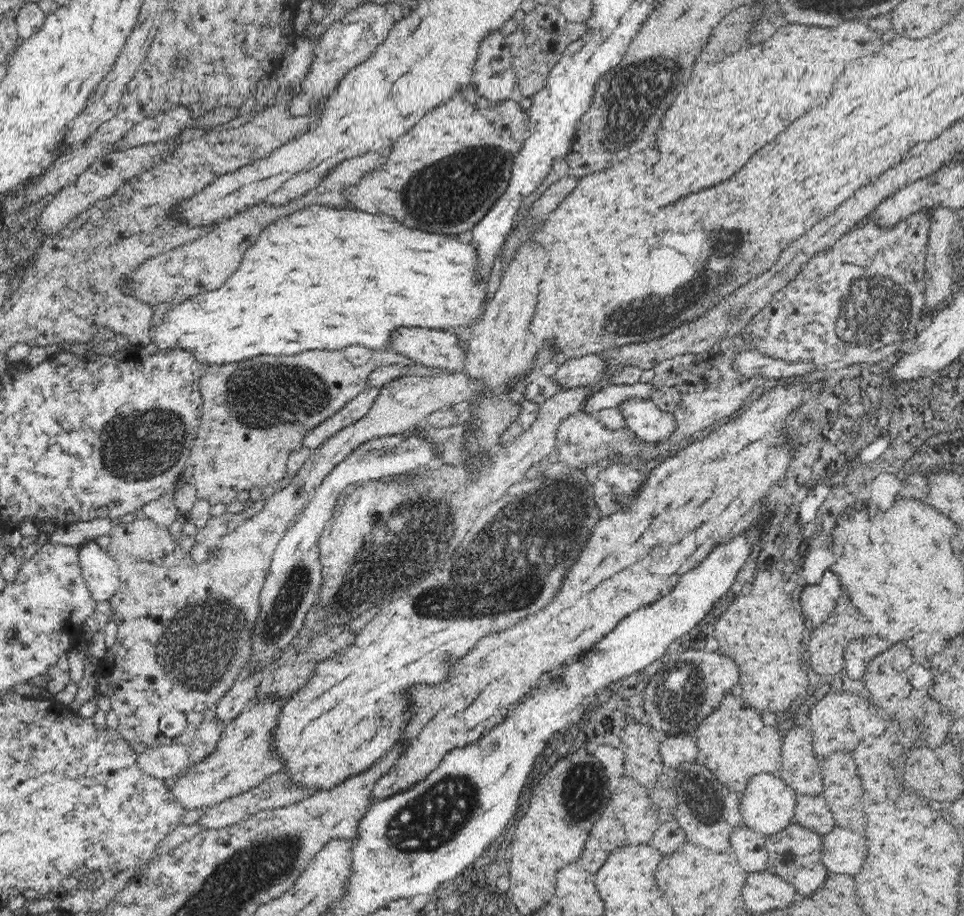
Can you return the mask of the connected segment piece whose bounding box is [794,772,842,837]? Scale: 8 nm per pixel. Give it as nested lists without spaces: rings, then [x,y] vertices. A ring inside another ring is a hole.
[[[820,772],[820,776],[822,776],[822,792],[820,794],[808,796],[808,794],[795,792],[797,803],[794,822],[824,837],[828,832],[832,832],[834,828],[842,828],[842,826],[834,820],[834,814],[832,814],[830,804],[826,800],[826,795],[824,794],[824,772]]]

